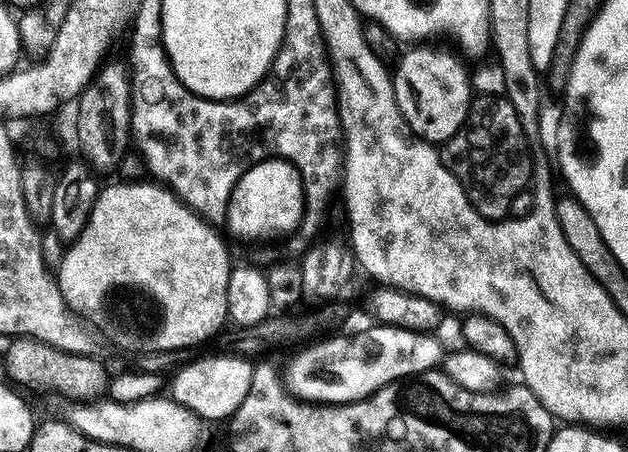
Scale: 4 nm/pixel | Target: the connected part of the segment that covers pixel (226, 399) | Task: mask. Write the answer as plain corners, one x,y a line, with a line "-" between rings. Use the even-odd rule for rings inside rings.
223,351
220,357
196,356
169,381
169,396
189,407
206,422
226,422
235,414
237,407
245,403
245,395
249,395
249,387
253,383
253,373
252,362
245,356
232,355
227,351

